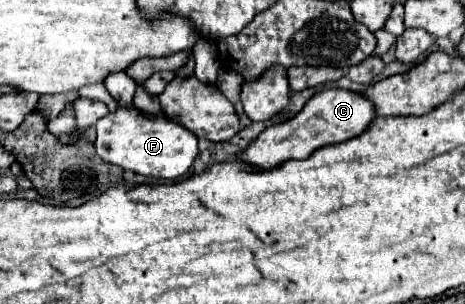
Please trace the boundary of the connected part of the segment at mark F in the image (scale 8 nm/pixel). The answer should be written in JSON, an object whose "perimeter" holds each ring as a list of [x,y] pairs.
{"perimeter":[[[113,73],[105,79],[105,87],[117,101],[117,109],[97,121],[97,155],[121,169],[135,171],[139,175],[149,175],[157,179],[177,179],[185,175],[197,157],[197,137],[183,125],[161,117],[147,115],[133,105],[133,93],[137,83],[127,73]]]}

